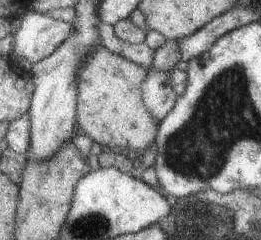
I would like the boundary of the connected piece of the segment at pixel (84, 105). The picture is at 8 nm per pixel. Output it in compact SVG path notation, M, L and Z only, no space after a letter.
M97 45L89 57L83 57L83 65L77 71L76 127L94 142L107 147L125 147L135 155L144 157L149 145L155 144L160 123L149 113L141 93L141 83L147 77L148 68L137 65L125 57L111 53L103 45Z

